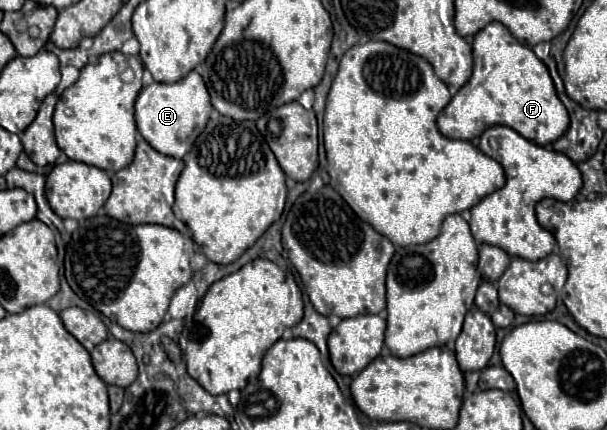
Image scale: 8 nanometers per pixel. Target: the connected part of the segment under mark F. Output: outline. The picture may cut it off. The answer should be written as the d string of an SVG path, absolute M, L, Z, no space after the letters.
M492 22L474 36L474 72L450 104L438 114L438 128L448 138L472 140L488 126L502 124L530 142L546 146L568 128L568 112L556 96L554 82L532 48L520 44L504 24Z

